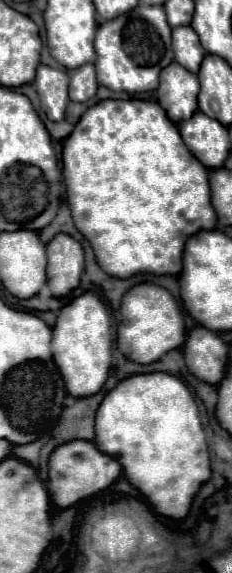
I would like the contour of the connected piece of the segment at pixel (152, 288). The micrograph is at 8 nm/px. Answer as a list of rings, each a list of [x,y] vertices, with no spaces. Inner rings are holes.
[[[137,284],[121,300],[121,322],[117,326],[117,346],[133,362],[151,364],[169,350],[181,348],[185,340],[185,322],[181,308],[169,290],[157,284]]]

